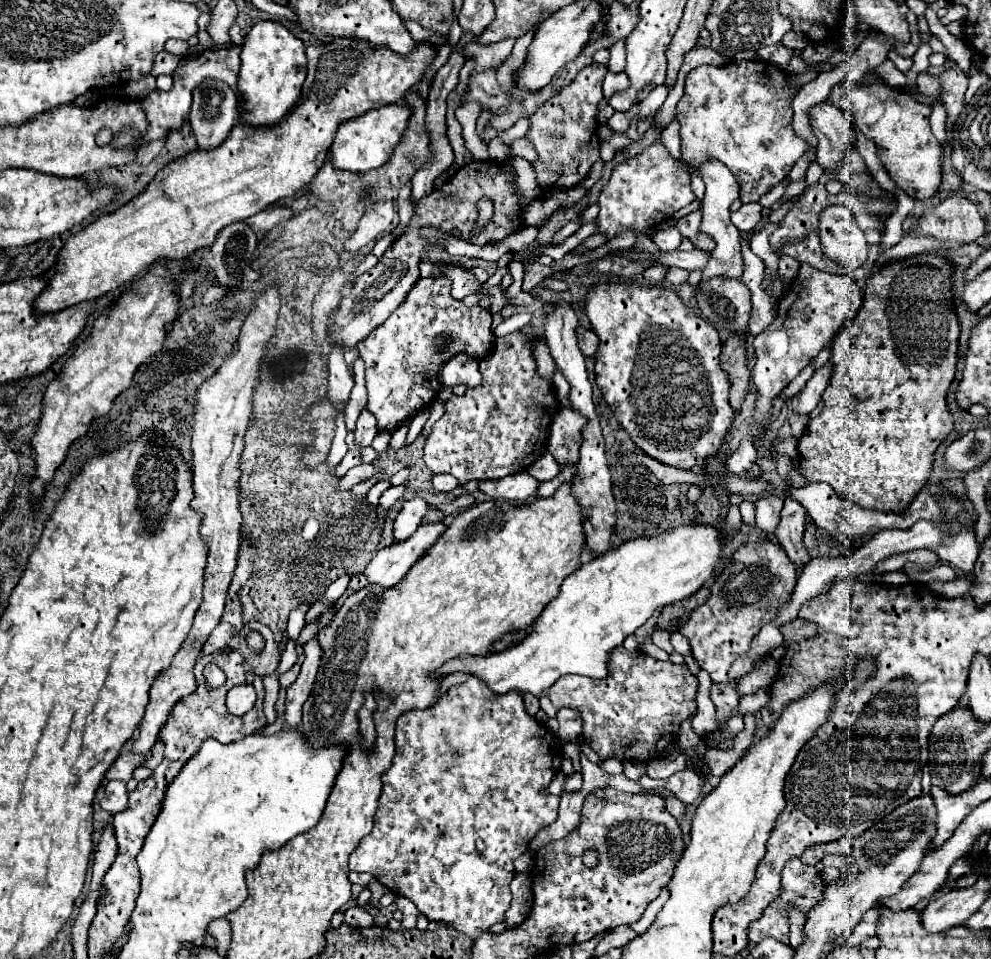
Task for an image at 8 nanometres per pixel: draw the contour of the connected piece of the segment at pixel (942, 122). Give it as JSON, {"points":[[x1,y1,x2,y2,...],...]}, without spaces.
{"points":[[934,106,934,112,932,112,932,118,930,118,930,124,932,124,932,132,936,136,936,140,946,146,948,142,948,136,946,136,946,108,942,106]]}

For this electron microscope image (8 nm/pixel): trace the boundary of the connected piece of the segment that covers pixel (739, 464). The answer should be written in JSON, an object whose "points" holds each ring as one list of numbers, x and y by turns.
{"points":[[754,436,746,438,740,444,740,448,728,458,726,470,730,476,742,476,744,472,748,472,756,464,756,448,752,442,754,442]]}

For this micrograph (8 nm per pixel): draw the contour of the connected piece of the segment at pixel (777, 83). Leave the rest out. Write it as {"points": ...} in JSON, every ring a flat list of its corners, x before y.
{"points":[[736,60,726,66,698,66,688,72,684,82,684,96,676,106,676,120,680,122,680,164,690,170,702,162,718,160,730,168,738,186,740,202,758,202,768,190,784,180,794,162,808,150,808,144,800,140,792,130,792,98,794,90,782,84,782,70,774,66,738,66]]}

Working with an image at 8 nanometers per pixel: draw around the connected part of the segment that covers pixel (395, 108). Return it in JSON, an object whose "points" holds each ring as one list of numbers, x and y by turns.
{"points":[[388,104,378,110,370,110,364,116,344,122,338,132,336,140,330,148,330,158,334,166,350,172,366,172,378,168,388,162,388,156,394,152,394,146,400,142,406,126,408,126,410,110,404,104]]}

